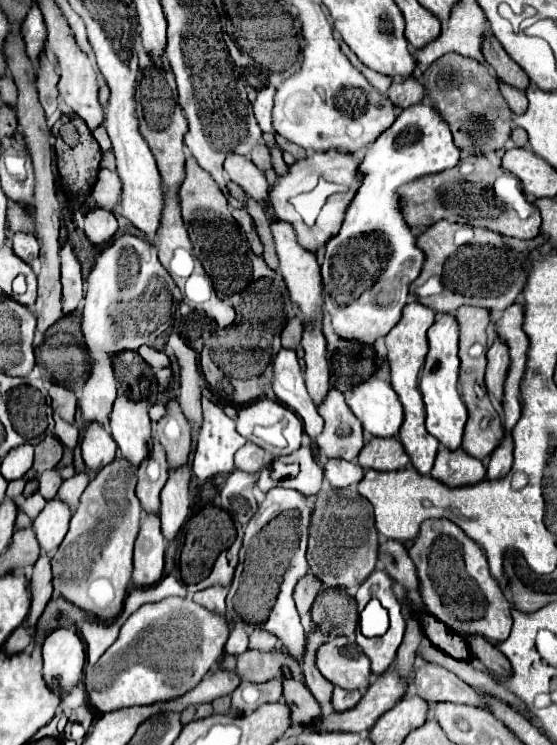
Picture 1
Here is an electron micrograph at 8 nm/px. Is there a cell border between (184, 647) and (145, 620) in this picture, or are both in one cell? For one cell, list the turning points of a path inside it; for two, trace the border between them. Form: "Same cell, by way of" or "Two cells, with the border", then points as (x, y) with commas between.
Same cell, by way of (161, 640)

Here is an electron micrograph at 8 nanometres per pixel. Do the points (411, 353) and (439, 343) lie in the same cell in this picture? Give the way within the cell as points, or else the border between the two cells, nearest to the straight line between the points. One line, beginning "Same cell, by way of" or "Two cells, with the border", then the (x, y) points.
Two cells, with the border (438, 313), (435, 323), (427, 332), (429, 351), (419, 374), (419, 388), (424, 400), (425, 422), (428, 431)

